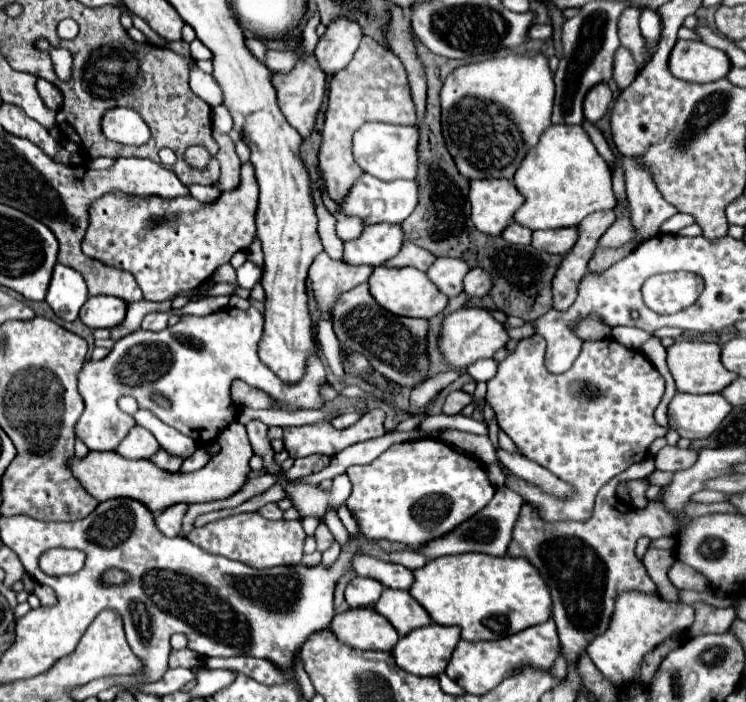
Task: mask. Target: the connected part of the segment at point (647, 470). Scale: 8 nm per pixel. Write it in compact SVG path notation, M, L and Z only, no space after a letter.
M646 456L646 460L642 460L642 464L632 464L626 474L630 474L630 480L636 480L636 478L650 476L654 470L656 470L654 458L652 456Z

